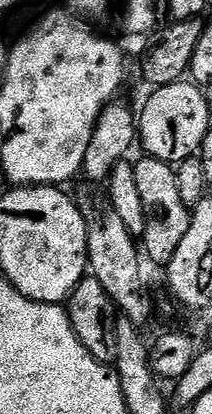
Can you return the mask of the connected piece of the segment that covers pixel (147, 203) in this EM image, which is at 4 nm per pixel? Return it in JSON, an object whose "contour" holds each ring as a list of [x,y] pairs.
{"contour":[[[141,157],[141,160],[133,163],[133,168],[135,169],[135,182],[139,189],[139,197],[143,201],[144,254],[146,256],[149,254],[149,259],[153,263],[168,265],[171,257],[175,257],[175,249],[179,249],[179,241],[183,241],[183,237],[187,237],[191,208],[183,205],[183,196],[179,194],[179,181],[174,164]]]}

